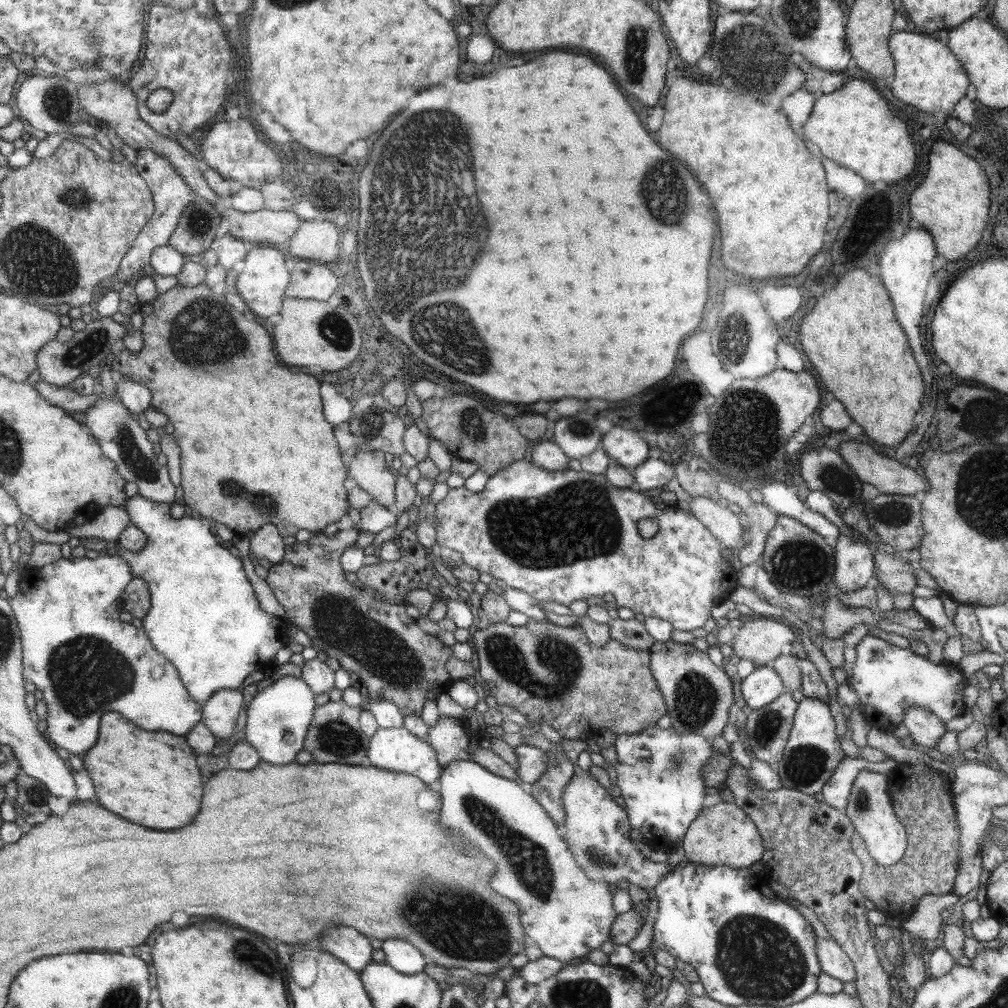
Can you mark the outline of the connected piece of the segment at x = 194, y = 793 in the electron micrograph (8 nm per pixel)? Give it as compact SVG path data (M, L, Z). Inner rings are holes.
M120 712L109 713L103 722L100 744L84 759L85 768L96 780L102 804L128 820L136 820L136 824L144 824L146 828L174 830L188 826L196 818L196 810L202 802L202 780L196 766L198 755L194 754L195 749L186 744L184 736L144 732L130 720L124 720Z

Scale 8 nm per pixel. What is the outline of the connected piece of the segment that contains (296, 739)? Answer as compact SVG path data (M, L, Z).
M286 675L272 685L258 690L248 706L248 722L244 740L248 741L261 760L274 766L284 766L296 760L296 754L304 748L308 727L314 720L316 692L301 677Z

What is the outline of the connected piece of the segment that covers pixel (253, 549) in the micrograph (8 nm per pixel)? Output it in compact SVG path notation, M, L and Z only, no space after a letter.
M265 524L250 537L250 554L255 561L264 558L274 564L280 564L286 558L286 545L283 535L275 524Z

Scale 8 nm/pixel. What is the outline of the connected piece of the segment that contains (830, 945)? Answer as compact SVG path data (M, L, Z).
M816 938L816 952L820 957L820 964L826 974L840 982L852 982L856 978L856 971L848 955L834 939Z

